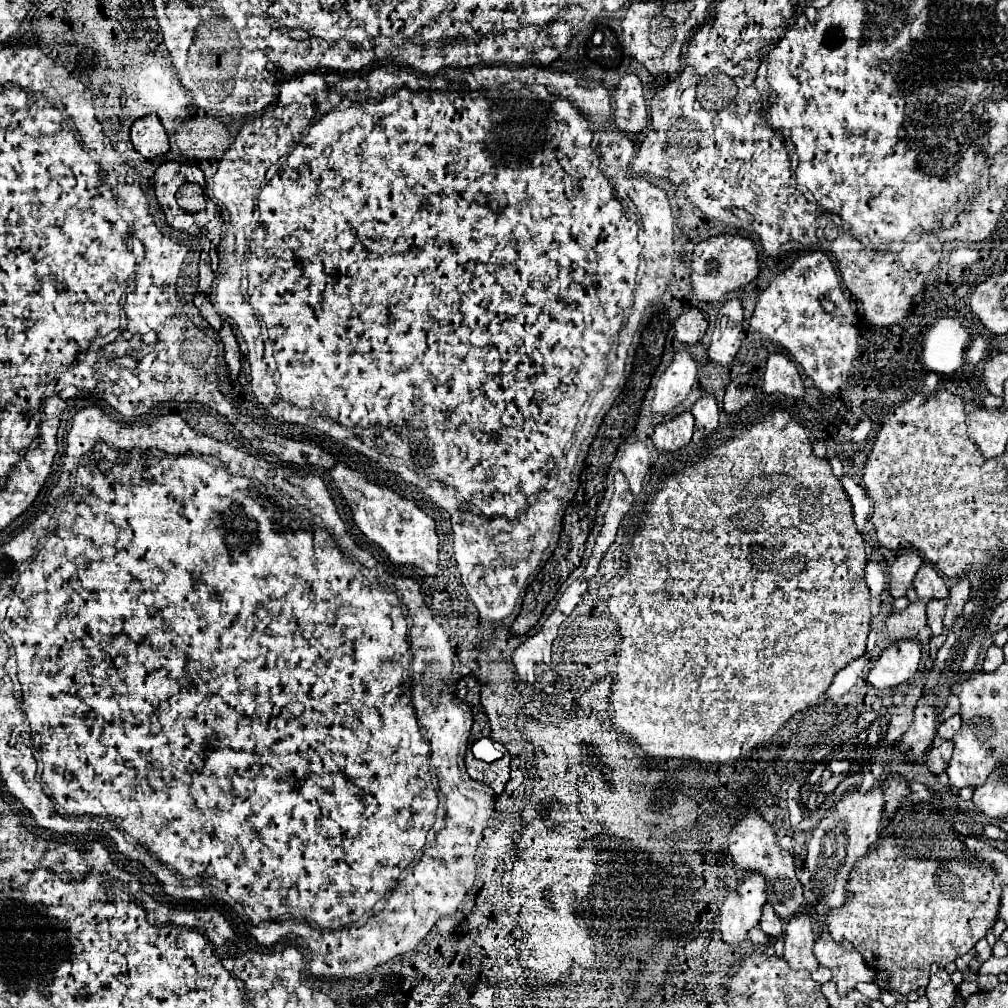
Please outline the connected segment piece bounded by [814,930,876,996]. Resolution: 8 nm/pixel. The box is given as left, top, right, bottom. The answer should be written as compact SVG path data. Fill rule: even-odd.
M824 930L816 940L814 956L822 966L832 970L832 982L836 984L840 996L846 996L850 990L854 990L858 982L876 978L876 972L870 972L870 966L864 962L864 958L848 942L836 944L828 930Z

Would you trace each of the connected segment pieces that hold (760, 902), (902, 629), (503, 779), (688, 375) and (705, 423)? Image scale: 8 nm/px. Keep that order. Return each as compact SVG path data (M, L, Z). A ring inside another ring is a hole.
M748 874L742 884L724 900L720 910L722 940L738 944L748 930L760 922L762 906L766 904L766 878L762 874Z
M918 600L916 604L910 604L902 612L894 612L886 620L886 628L892 642L898 642L898 638L914 638L918 632L926 626L926 602Z
M472 750L466 752L466 772L470 774L470 778L488 784L496 794L502 794L510 780L508 766L510 766L510 754L504 754L500 760L488 764L474 758Z
M686 350L678 352L666 372L660 376L656 386L656 396L652 400L652 410L658 416L668 416L676 406L690 394L696 380L696 362Z
M704 396L700 398L694 408L692 408L692 416L696 418L696 426L698 430L706 436L710 434L716 426L718 426L718 416L720 416L720 408L716 404L714 396Z

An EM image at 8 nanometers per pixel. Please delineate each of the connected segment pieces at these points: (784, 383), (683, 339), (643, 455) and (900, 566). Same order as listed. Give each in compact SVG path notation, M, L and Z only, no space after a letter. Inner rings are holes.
M770 354L766 372L764 372L764 392L766 394L784 394L792 398L804 396L802 378L792 360L784 354Z
M688 308L680 314L680 318L674 322L676 340L684 346L694 346L702 340L702 336L708 330L708 320L698 308Z
M633 442L626 446L624 456L620 458L619 470L628 478L634 498L642 490L648 464L650 464L650 450L646 448L644 442Z
M908 552L896 558L890 570L890 594L894 598L906 596L906 592L914 586L914 576L920 566L922 566L922 558L914 552Z

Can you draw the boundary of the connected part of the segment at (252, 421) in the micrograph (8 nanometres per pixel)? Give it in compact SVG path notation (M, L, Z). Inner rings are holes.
M554 62L547 68L530 65L440 70L434 76L382 66L380 70L386 70L384 78L370 78L370 82L368 78L360 78L360 88L354 90L354 98L344 98L340 106L338 98L334 98L334 86L330 86L334 78L326 78L326 74L304 74L280 86L276 106L260 112L256 118L226 120L226 128L234 132L232 144L218 162L210 188L212 198L224 206L224 228L218 244L220 274L212 284L214 306L216 302L222 304L224 322L218 328L186 330L186 342L182 346L182 402L210 406L214 412L226 416L254 448L266 448L270 452L270 466L278 466L278 470L290 478L290 496L300 506L314 512L314 490L328 490L324 480L332 480L332 472L324 472L324 452L338 458L338 462L346 464L350 470L360 472L372 484L406 488L402 498L426 512L428 524L408 524L408 532L370 532L366 538L388 552L390 562L418 566L418 572L424 570L429 576L438 571L440 540L444 538L446 556L450 560L450 596L446 596L450 606L444 606L442 614L454 614L458 608L454 600L460 602L464 598L466 616L468 602L472 602L480 622L500 622L512 614L520 593L525 592L531 578L534 580L552 557L558 545L562 508L580 487L580 475L574 476L572 472L582 470L577 466L586 458L592 438L596 436L600 412L606 414L624 390L626 360L636 330L650 318L650 310L656 308L656 302L664 296L670 276L678 270L674 262L682 256L680 242L674 240L674 214L667 196L667 189L679 188L672 182L650 182L648 178L654 170L640 170L642 174L630 170L634 140L614 126L614 92L605 84L586 80L576 72L567 72L575 77L570 78L564 70L558 70ZM344 102L354 106L350 110L358 110L360 106L360 112L348 112ZM594 134L602 134L604 148L598 150L598 154ZM224 324L230 326L240 348L242 370L238 382L228 376L228 364L224 360L224 344L220 340L220 328Z

